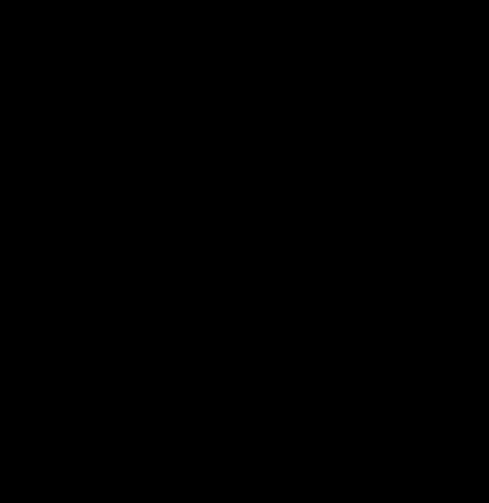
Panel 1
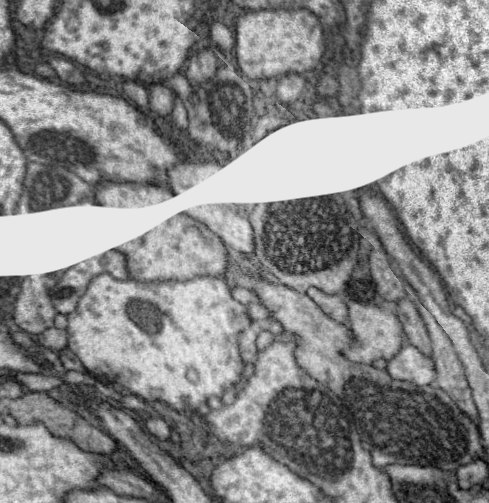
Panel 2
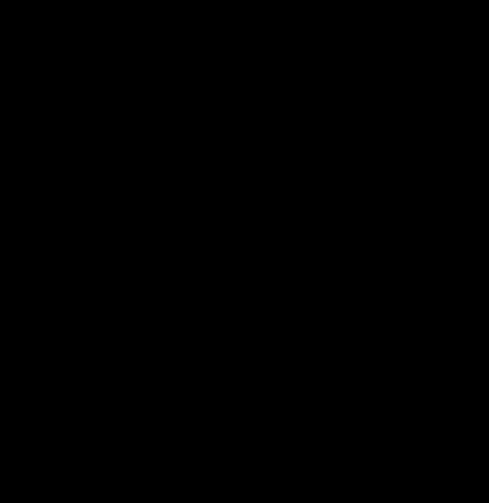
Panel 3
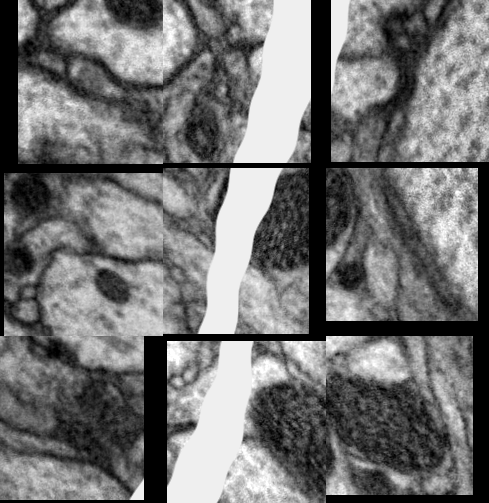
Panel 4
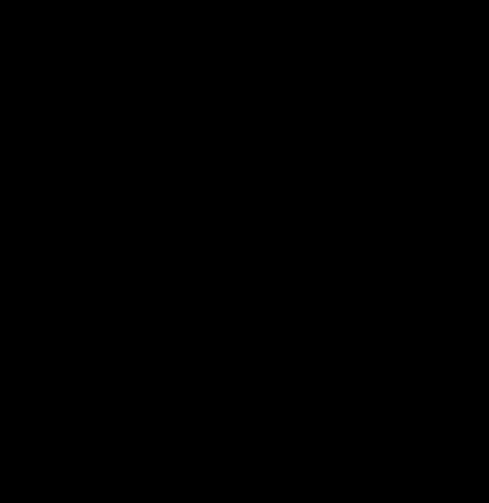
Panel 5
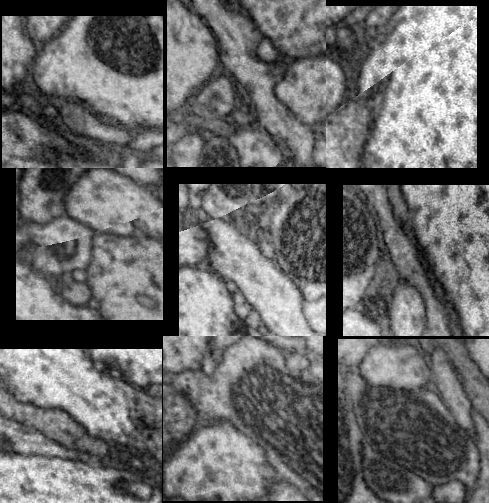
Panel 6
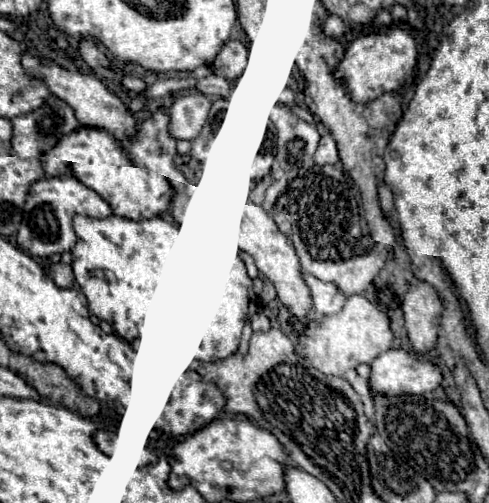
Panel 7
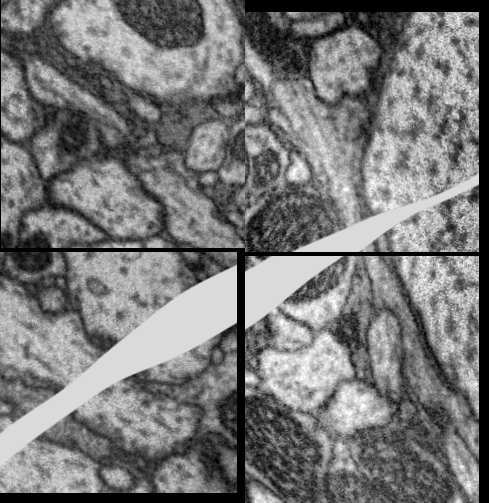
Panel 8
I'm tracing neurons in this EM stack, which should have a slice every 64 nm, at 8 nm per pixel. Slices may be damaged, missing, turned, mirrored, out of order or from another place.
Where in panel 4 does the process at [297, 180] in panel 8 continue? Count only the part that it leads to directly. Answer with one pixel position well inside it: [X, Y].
[340, 153]

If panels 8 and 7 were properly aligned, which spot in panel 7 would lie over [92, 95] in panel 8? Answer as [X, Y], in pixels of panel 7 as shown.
[77, 75]

